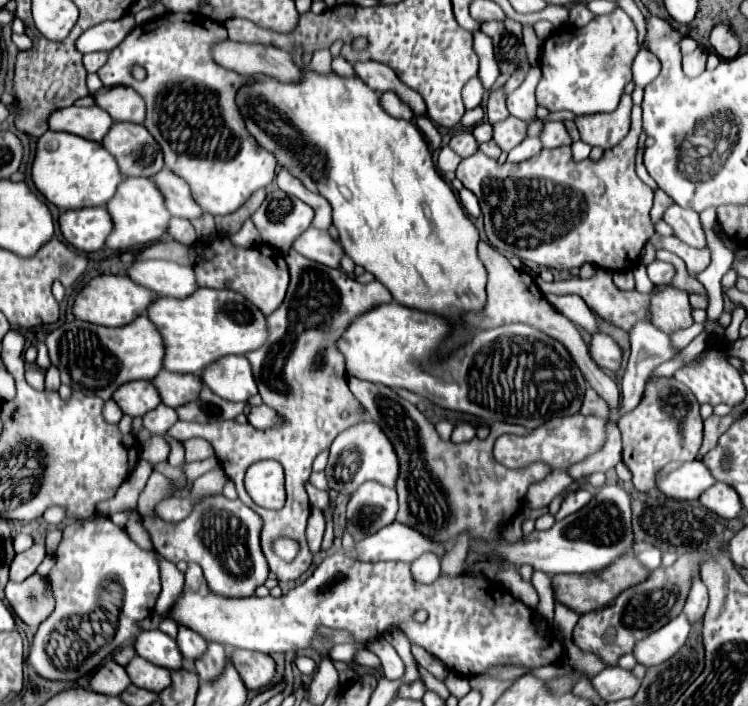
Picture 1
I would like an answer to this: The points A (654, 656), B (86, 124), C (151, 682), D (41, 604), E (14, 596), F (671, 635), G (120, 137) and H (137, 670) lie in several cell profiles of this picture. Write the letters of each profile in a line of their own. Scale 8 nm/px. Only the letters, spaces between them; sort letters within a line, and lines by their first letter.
A F
B
C H
D E
G

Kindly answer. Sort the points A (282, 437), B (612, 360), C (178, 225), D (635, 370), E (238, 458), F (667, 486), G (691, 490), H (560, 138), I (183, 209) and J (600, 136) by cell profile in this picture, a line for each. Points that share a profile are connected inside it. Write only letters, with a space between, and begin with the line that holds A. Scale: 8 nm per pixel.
A E
B
C
D
F G
H
I
J

